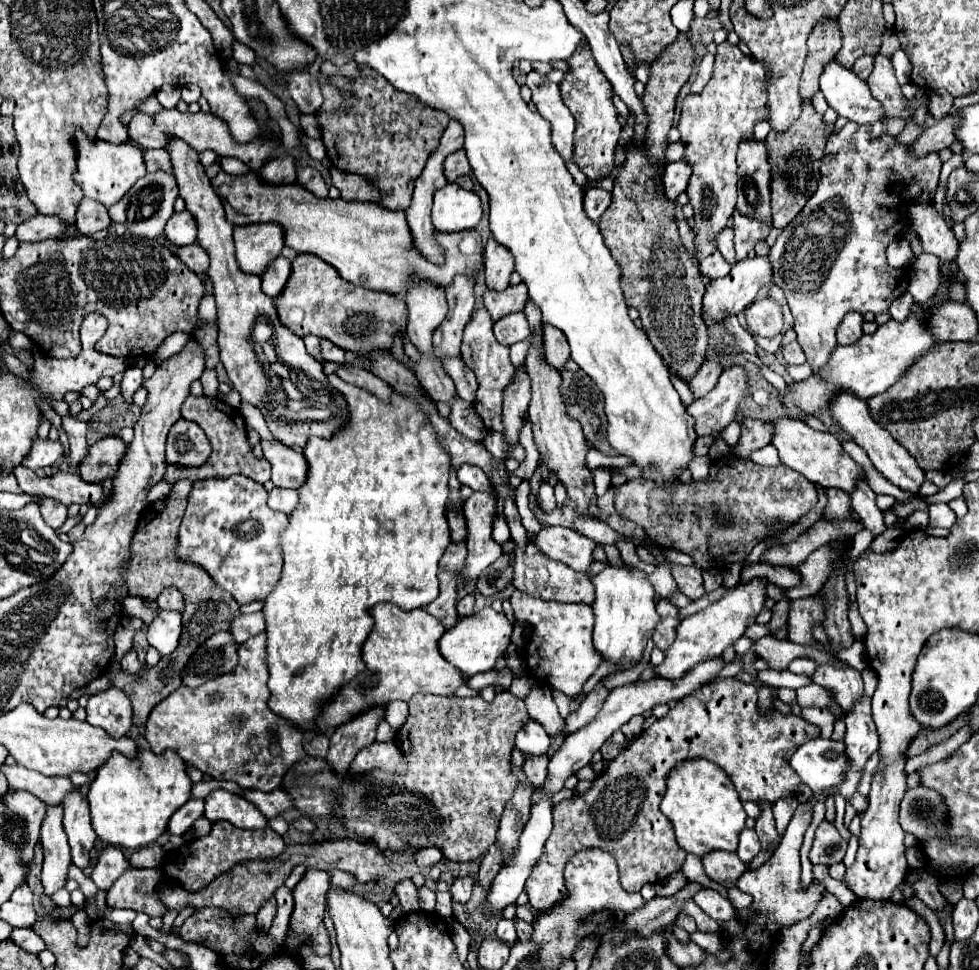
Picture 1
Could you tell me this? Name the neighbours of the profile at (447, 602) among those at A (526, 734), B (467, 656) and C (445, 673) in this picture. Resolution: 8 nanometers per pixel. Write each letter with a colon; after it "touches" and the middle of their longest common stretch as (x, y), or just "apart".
A: apart
B: touches (453, 625)
C: touches (435, 617)

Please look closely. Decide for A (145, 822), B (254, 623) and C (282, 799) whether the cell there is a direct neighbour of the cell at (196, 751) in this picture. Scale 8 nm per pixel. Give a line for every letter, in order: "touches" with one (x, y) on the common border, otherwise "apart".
A: touches (173, 752)
B: touches (252, 637)
C: touches (260, 790)

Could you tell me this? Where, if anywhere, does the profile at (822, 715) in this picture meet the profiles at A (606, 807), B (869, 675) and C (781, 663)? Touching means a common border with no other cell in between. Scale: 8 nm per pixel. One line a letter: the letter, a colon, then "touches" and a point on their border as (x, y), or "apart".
A: touches (813, 723)
B: apart
C: apart

